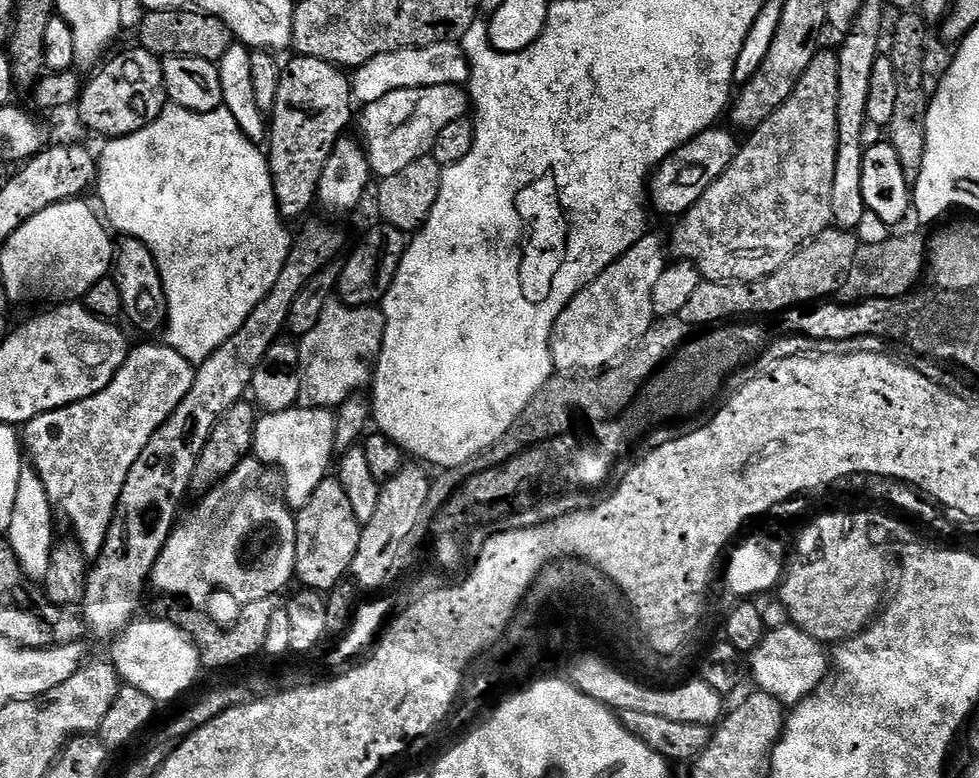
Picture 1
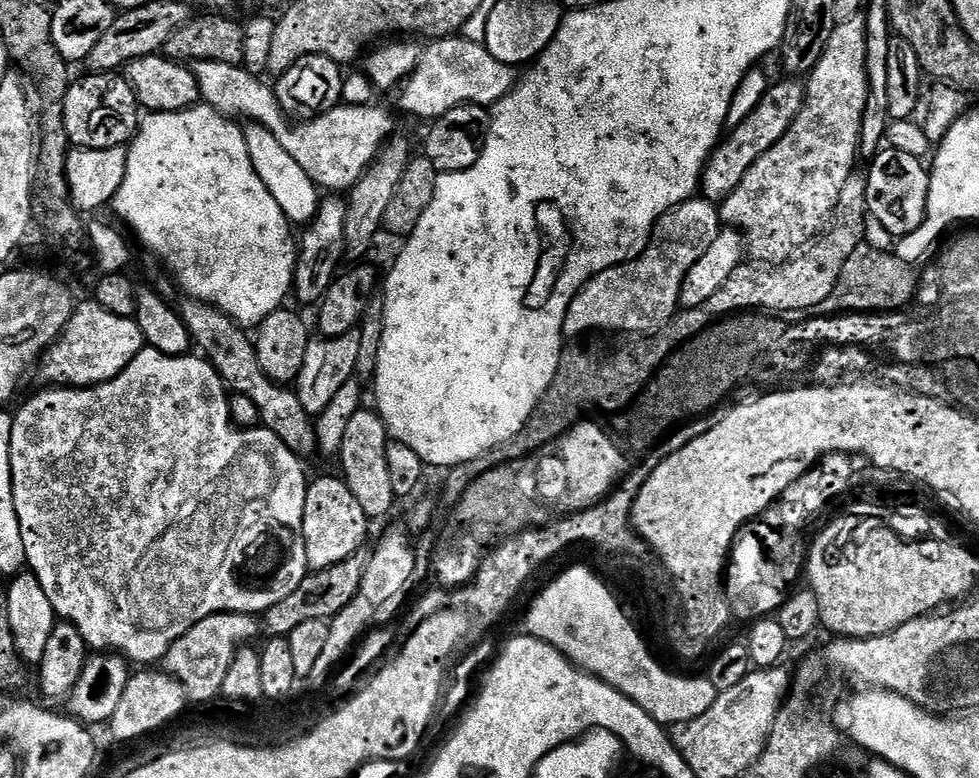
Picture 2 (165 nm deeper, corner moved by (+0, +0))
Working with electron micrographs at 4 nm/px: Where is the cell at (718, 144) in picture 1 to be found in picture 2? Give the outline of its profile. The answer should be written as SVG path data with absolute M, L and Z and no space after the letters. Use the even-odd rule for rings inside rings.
M796 78L783 79L777 84L775 81L769 87L762 102L758 102L758 106L750 110L747 118L721 139L718 147L709 156L702 177L703 199L723 202L735 190L738 182L742 182L746 170L750 170L750 166L754 166L754 162L758 162L758 158L762 158L762 154L766 154L766 150L770 150L770 146L774 146L778 138L782 138L782 134L786 134L786 130L798 116L798 110L802 108L804 84Z

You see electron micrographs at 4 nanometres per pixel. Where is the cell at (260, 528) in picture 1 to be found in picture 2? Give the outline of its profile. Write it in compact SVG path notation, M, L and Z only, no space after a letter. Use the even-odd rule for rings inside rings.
M146 346L130 362L130 366L126 366L126 370L122 370L122 374L118 374L104 384L97 384L94 388L61 388L52 386L44 391L48 392L40 392L37 396L30 397L12 416L10 474L12 475L12 489L14 490L14 510L18 514L18 526L22 530L22 546L24 547L24 559L27 567L32 575L38 578L42 590L46 590L46 598L50 598L50 606L54 606L57 617L61 621L68 621L73 624L89 649L99 650L104 654L119 654L133 665L140 664L136 666L152 666L155 665L152 664L155 660L156 663L163 661L168 648L178 642L187 631L190 631L196 623L202 622L203 619L222 612L263 614L267 612L270 606L282 602L282 598L286 598L289 594L294 594L294 590L298 590L298 585L308 577L310 569L308 567L308 559L306 558L302 518L306 510L306 490L310 480L309 477L304 477L304 468L300 465L301 457L297 453L290 451L282 442L282 438L278 438L278 434L274 434L266 427L236 427L236 423L233 422L232 415L230 414L230 406L228 405L229 393L226 391L226 385L207 360L196 354L167 356L158 350Z

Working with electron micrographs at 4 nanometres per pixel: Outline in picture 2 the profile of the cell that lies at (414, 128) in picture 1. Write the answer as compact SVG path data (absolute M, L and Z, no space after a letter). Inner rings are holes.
M202 60L195 65L194 75L200 87L200 99L207 107L229 118L261 124L270 130L270 134L282 142L286 154L290 154L290 158L294 158L294 162L298 162L298 166L310 174L316 187L321 190L329 188L327 191L332 194L344 194L352 189L372 165L385 140L394 132L391 118L377 106L366 104L343 103L310 120L290 122L275 91L269 85L267 88L261 77L252 76L239 64Z

